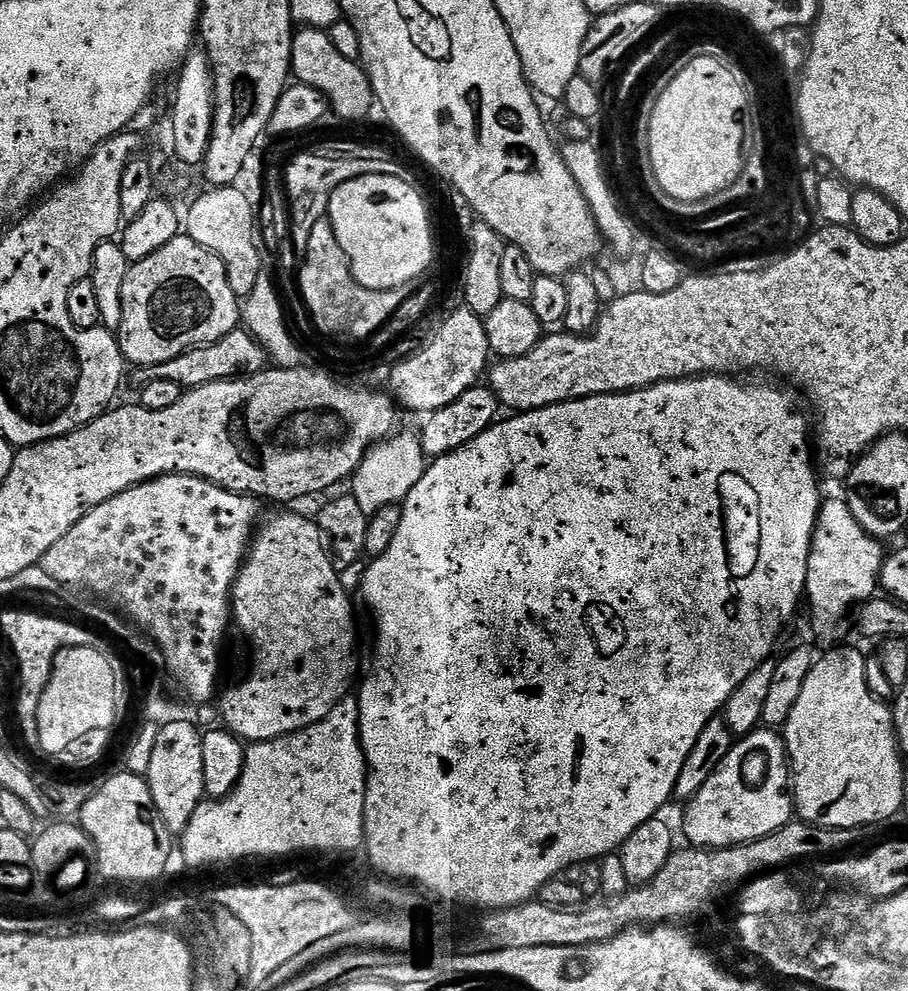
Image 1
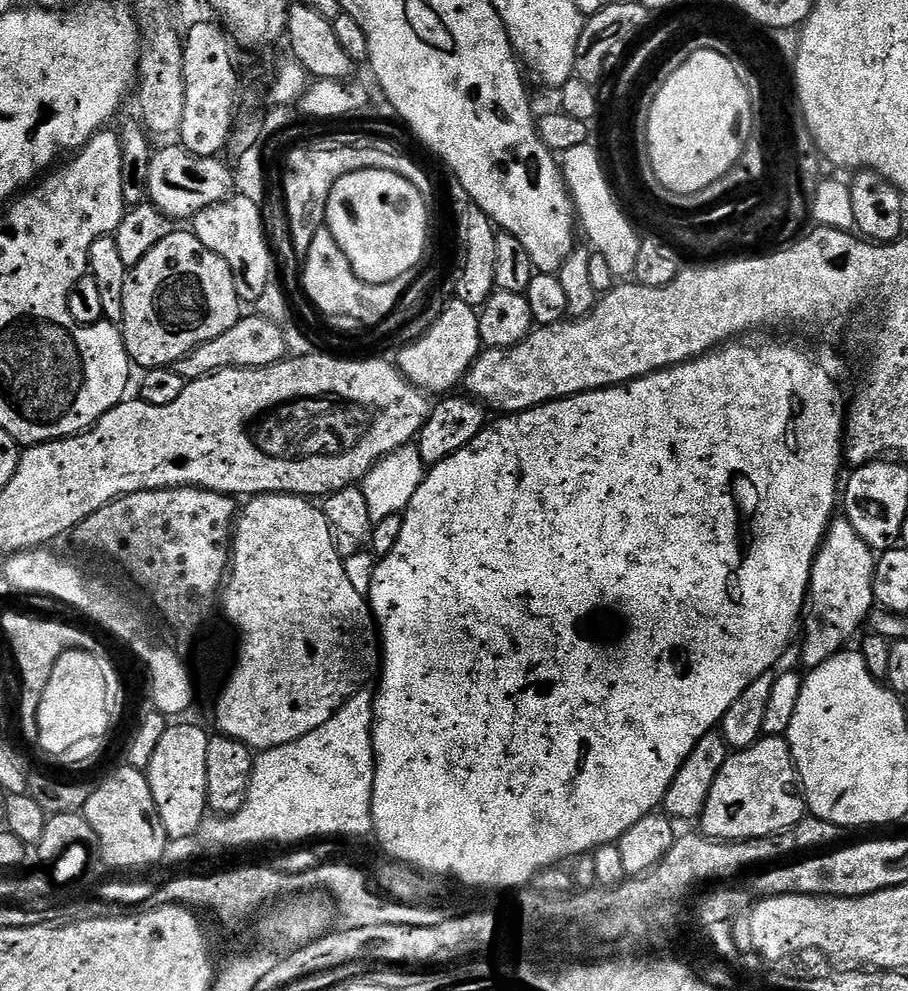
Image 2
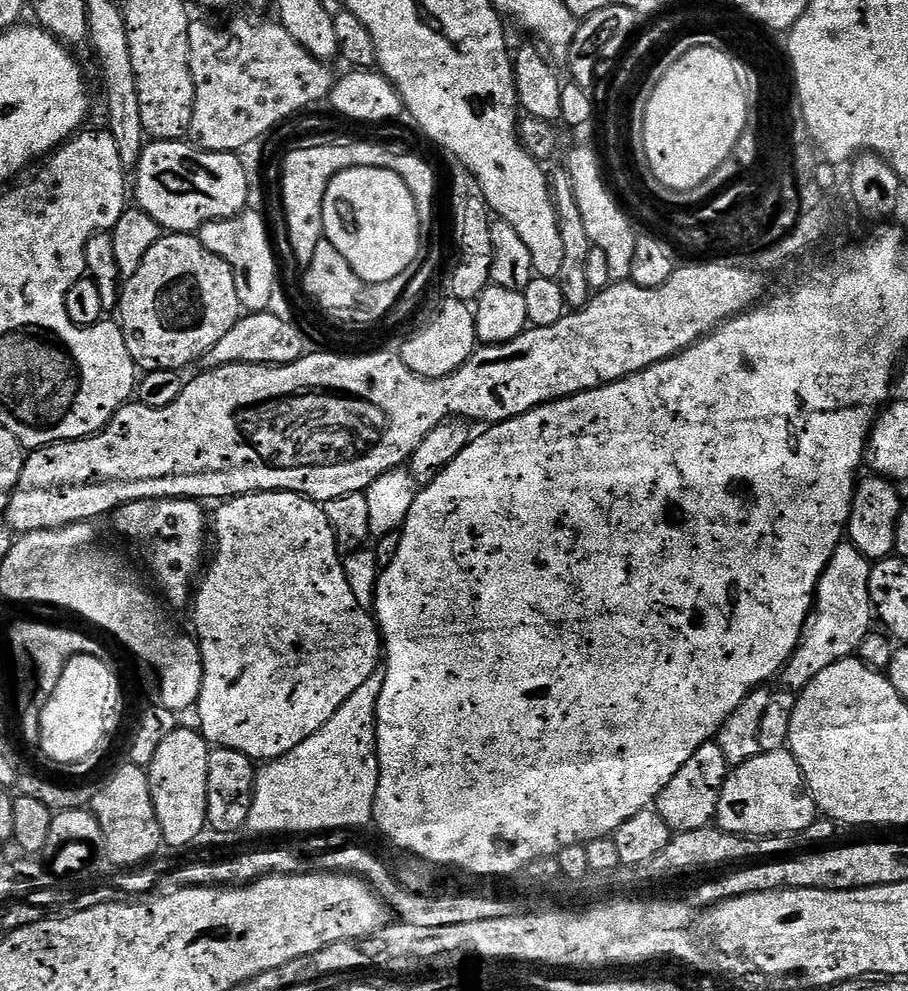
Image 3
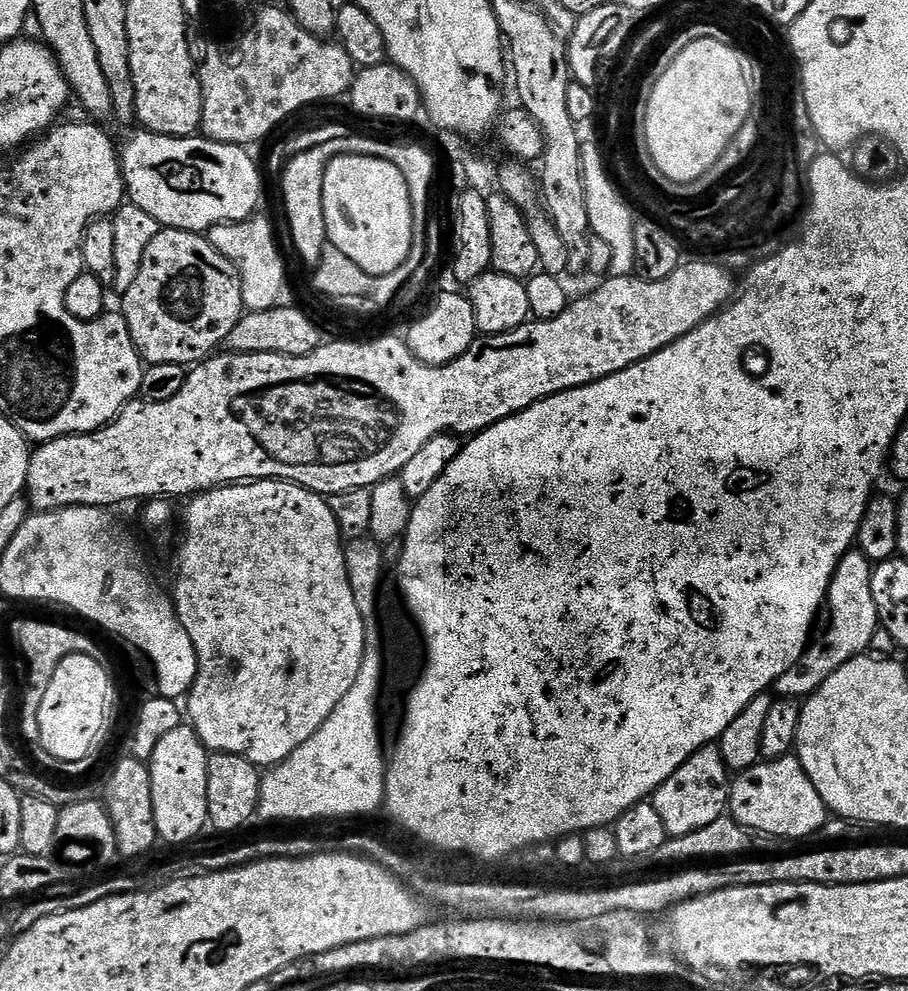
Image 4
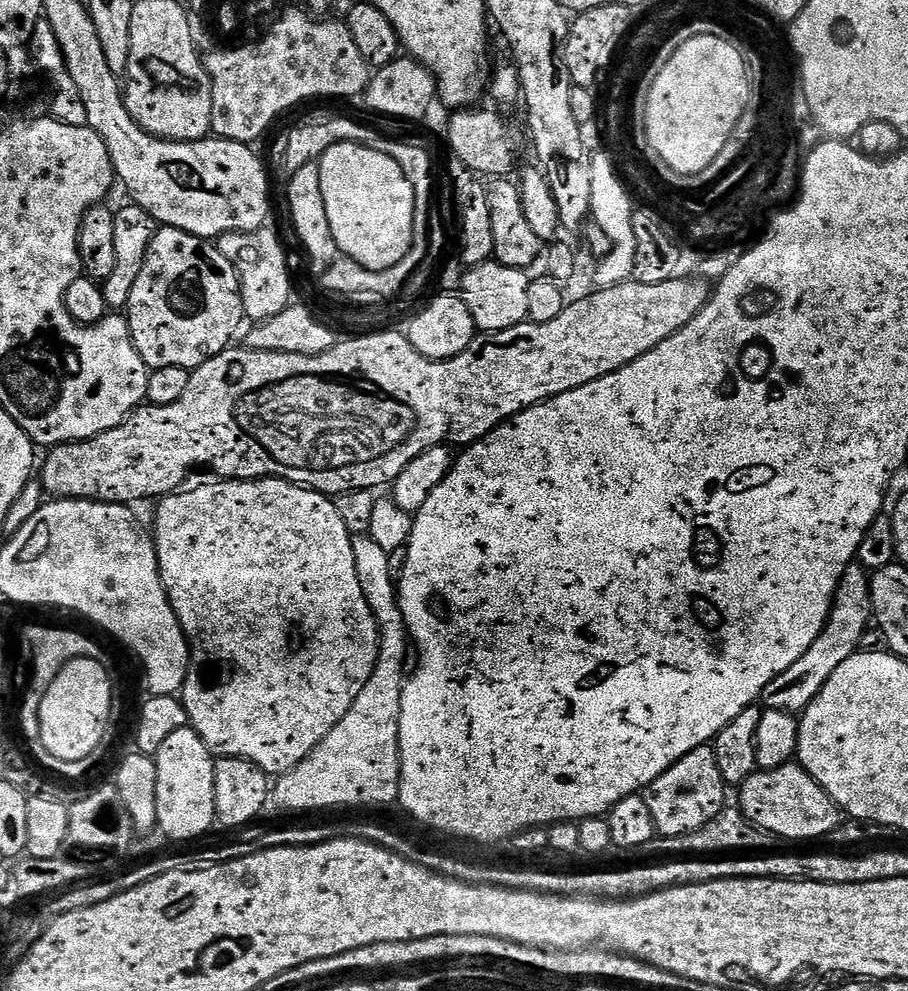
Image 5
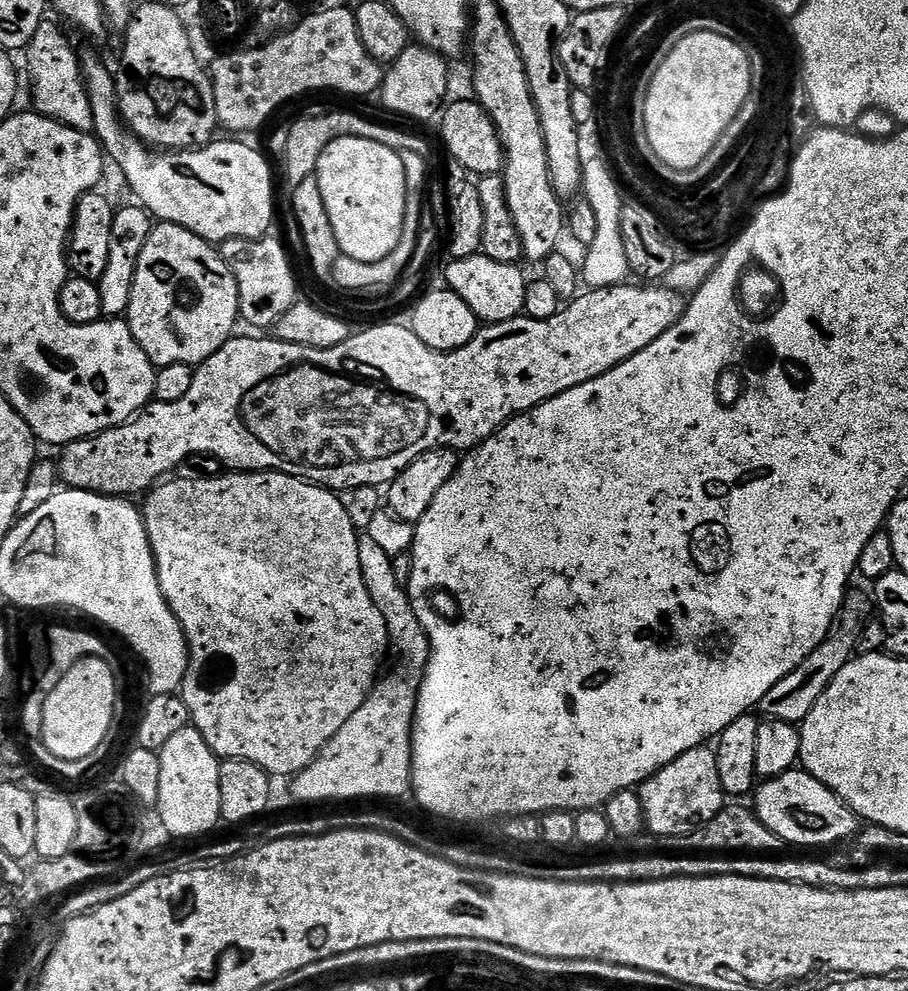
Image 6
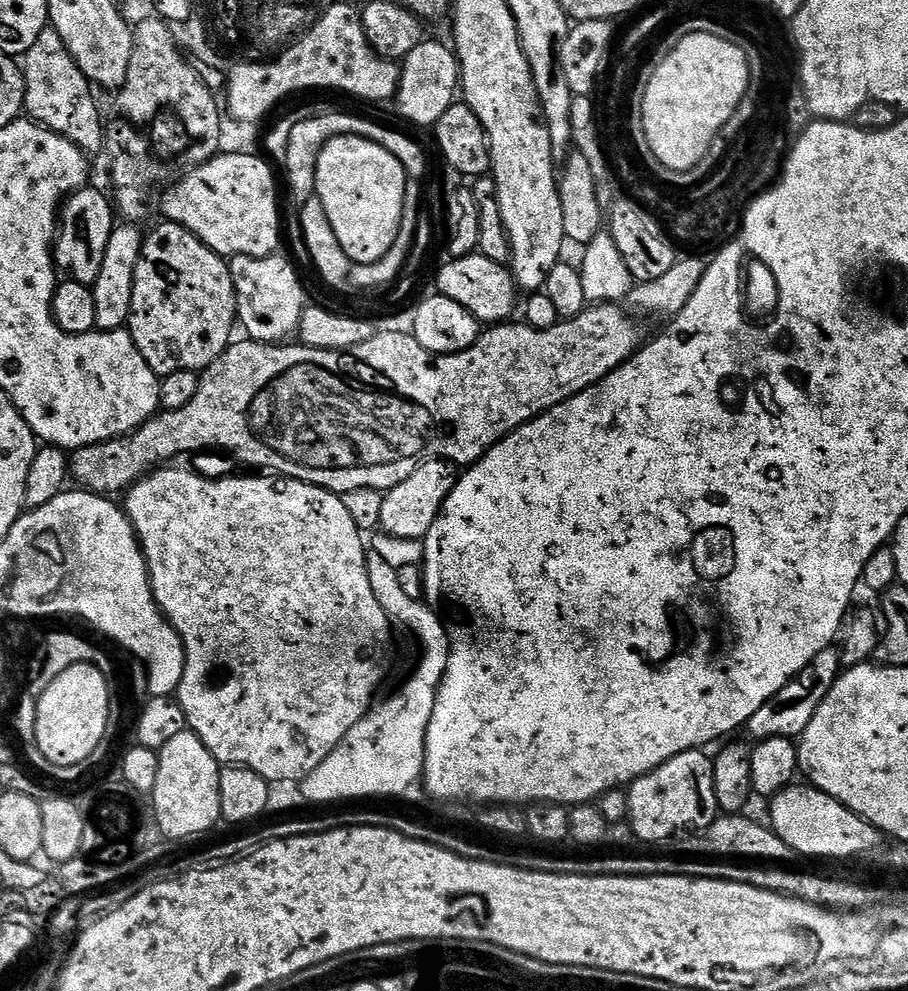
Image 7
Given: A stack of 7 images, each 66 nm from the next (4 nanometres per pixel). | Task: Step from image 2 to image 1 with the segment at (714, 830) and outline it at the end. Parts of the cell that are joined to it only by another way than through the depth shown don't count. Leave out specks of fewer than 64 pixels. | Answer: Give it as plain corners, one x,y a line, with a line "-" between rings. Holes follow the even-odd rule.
761,726
749,736
741,736
722,758
718,770
706,778
706,786
698,790
687,801
684,812
684,836
689,845
698,848
732,848
735,844
748,844
751,840
761,840
774,834
782,826
793,823
794,792
790,787
792,773
788,759
788,749
784,746
783,735
779,731

